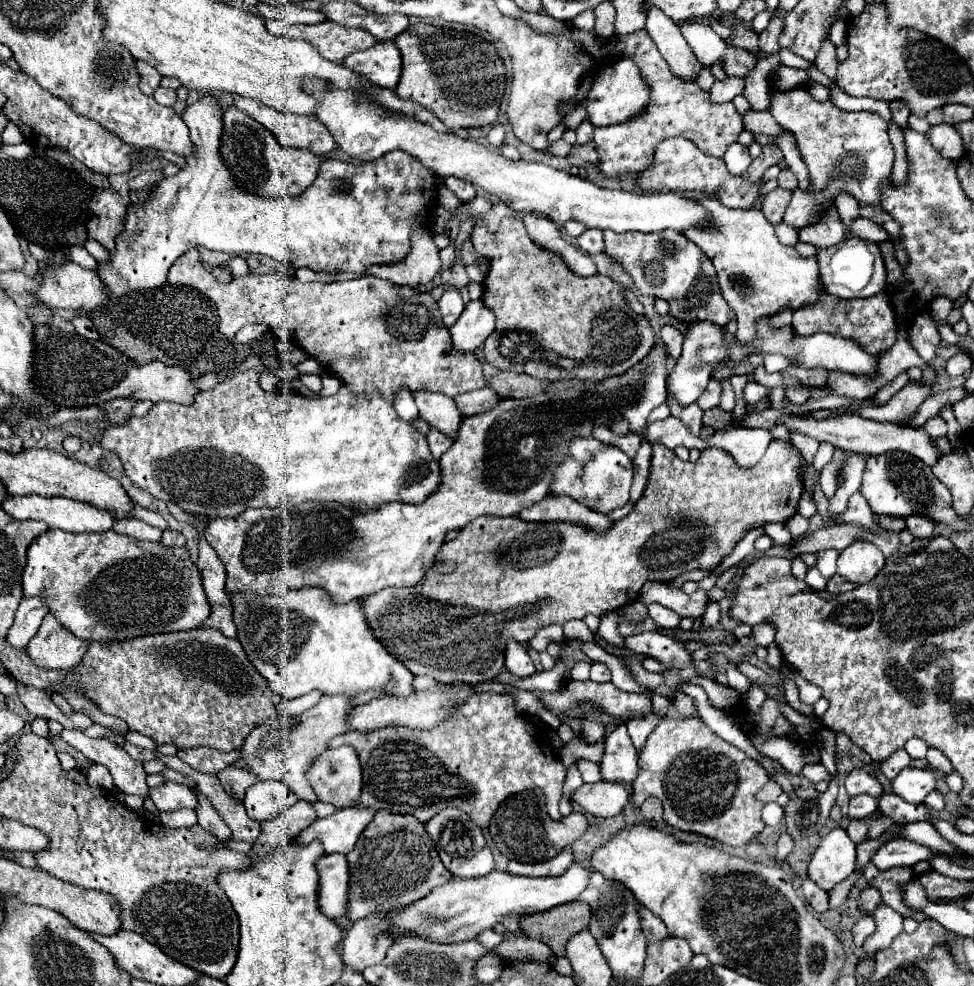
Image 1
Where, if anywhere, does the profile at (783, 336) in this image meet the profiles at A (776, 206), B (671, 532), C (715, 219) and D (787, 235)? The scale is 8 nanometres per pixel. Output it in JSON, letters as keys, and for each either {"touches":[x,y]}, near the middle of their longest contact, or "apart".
{"A":"apart","B":"apart","C":{"touches":[755,333]},"D":"apart"}

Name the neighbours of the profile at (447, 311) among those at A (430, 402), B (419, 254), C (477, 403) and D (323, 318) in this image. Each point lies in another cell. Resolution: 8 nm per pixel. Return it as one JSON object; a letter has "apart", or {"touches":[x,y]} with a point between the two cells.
{"A":"apart","B":"apart","C":"apart","D":{"touches":[441,316]}}

